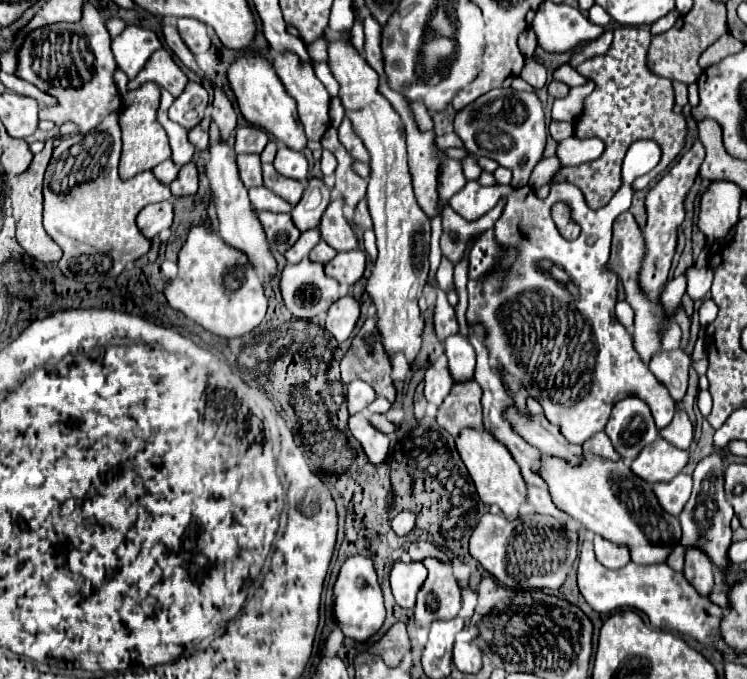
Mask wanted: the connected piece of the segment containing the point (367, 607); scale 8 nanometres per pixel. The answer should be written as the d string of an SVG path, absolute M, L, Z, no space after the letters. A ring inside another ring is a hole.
M367 556L347 558L337 576L333 594L335 594L335 616L345 636L357 642L367 642L371 636L379 632L379 628L385 622L385 606L383 606L383 592L377 582L377 574L371 558Z

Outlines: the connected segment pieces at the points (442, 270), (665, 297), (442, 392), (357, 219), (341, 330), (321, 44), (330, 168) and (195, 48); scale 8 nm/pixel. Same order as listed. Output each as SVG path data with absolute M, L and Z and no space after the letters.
M441 258L441 266L437 270L437 282L445 292L449 288L453 288L453 264L451 264L451 260Z
M683 274L677 276L677 278L673 278L673 280L667 284L665 292L661 294L661 302L665 304L667 314L673 316L675 306L681 302L681 296L685 294L685 286L687 286L687 284L685 284L685 276L683 276Z
M433 366L427 368L427 372L425 372L425 396L427 396L431 408L437 408L445 400L451 386L453 386L453 378L451 378L447 368L443 368L443 370L437 370Z
M361 200L361 204L357 204L355 208L355 214L353 214L353 222L355 224L363 224L363 226L371 226L371 216L369 216L369 210L367 210L367 202Z
M345 294L331 304L325 328L337 338L337 342L345 342L351 336L357 320L359 320L359 302L353 296Z
M321 36L319 40L315 40L313 44L307 44L307 52L313 58L313 62L327 62L327 38Z
M323 150L323 158L321 158L321 172L325 176L331 176L335 172L335 166L337 166L337 160L335 156L329 152L329 150Z
M179 18L177 30L193 54L201 54L201 52L209 50L211 40L209 40L207 26L203 22L199 22L195 18Z

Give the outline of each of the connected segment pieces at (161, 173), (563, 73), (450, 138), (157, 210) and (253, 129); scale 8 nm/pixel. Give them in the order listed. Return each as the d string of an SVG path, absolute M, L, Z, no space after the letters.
M165 160L159 166L153 168L153 174L157 176L157 180L161 180L163 184L171 184L171 180L177 176L179 168L173 164L173 160Z
M563 64L561 68L557 68L555 74L553 74L553 78L567 84L567 86L581 86L581 84L587 84L587 78L581 76L581 74L579 74L575 68L571 68L569 64Z
M451 132L451 134L443 134L443 136L437 136L435 140L437 140L437 150L439 150L439 152L445 152L447 148L461 148L461 146L463 146L461 138L459 138L455 132Z
M157 202L145 206L137 216L137 226L145 238L155 238L163 228L169 228L173 222L171 202Z
M241 126L235 136L235 152L237 154L261 154L269 136L265 130L257 126Z

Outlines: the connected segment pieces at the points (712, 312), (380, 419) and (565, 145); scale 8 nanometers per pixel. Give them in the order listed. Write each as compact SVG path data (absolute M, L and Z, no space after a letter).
M712 299L704 301L698 311L701 327L706 327L713 322L717 317L718 310L718 306Z
M373 414L369 420L371 420L371 424L373 424L377 430L381 430L381 432L385 432L385 434L391 434L391 432L395 430L395 426L393 426L383 414Z
M567 138L563 142L559 142L557 148L557 156L561 160L563 166L579 166L591 160L597 160L603 152L603 142L597 138Z

